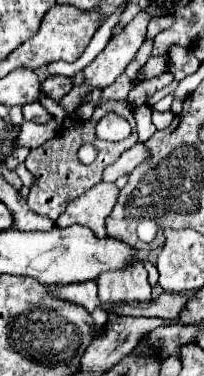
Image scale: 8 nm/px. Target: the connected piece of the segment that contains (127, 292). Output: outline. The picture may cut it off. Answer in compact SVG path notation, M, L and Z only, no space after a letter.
M138 259L128 269L100 273L96 283L100 291L100 301L112 307L120 303L130 303L130 301L150 301L152 299L150 295L152 287L148 283L148 273L142 261Z

